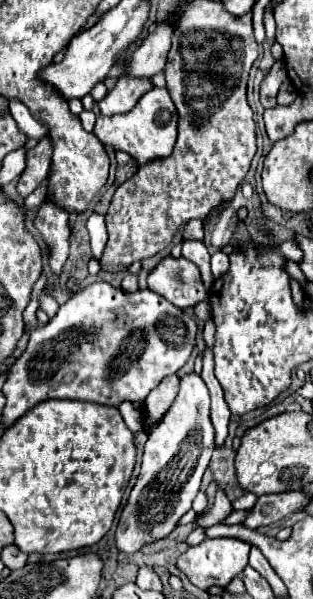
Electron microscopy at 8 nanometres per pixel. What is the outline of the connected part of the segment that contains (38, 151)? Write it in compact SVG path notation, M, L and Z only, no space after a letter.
M41 138L39 144L27 152L27 168L19 178L17 192L25 198L29 196L49 174L51 166L51 142L47 138Z

